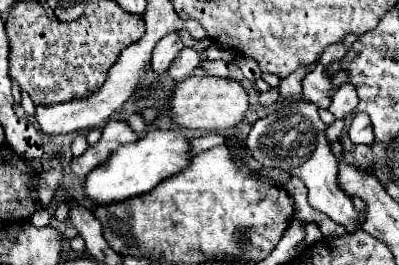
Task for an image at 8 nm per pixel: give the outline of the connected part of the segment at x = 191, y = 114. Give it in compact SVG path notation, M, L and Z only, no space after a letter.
M188 76L176 86L168 108L172 118L184 128L220 132L220 130L230 130L244 120L244 114L248 110L248 92L242 88L240 82L232 78Z

